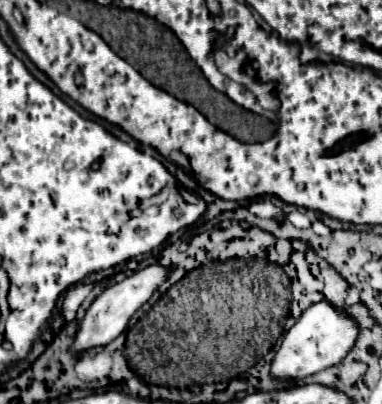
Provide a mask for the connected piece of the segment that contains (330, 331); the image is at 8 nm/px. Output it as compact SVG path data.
M328 301L314 303L302 313L302 317L294 323L294 327L284 335L284 341L272 361L270 375L272 379L282 379L282 381L304 379L332 365L338 365L352 349L356 337L358 337L358 327L354 319L346 317L340 309L332 307Z

